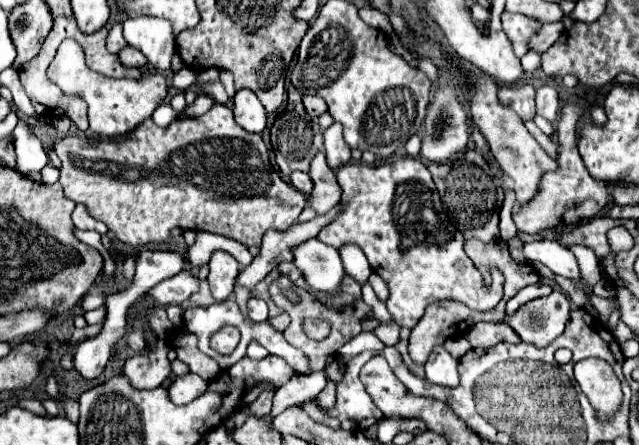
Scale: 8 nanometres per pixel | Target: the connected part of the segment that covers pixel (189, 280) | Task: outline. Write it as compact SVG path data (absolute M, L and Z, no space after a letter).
M182 269L180 273L176 273L176 277L168 277L168 281L160 281L160 285L154 285L148 291L148 295L156 301L156 305L168 307L184 303L196 291L198 291L198 279L188 269Z

